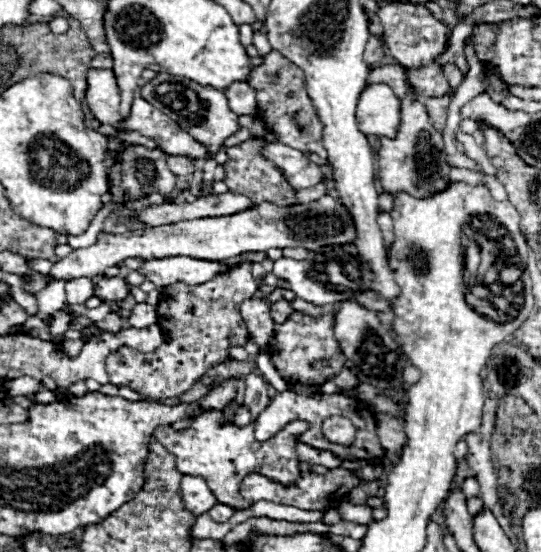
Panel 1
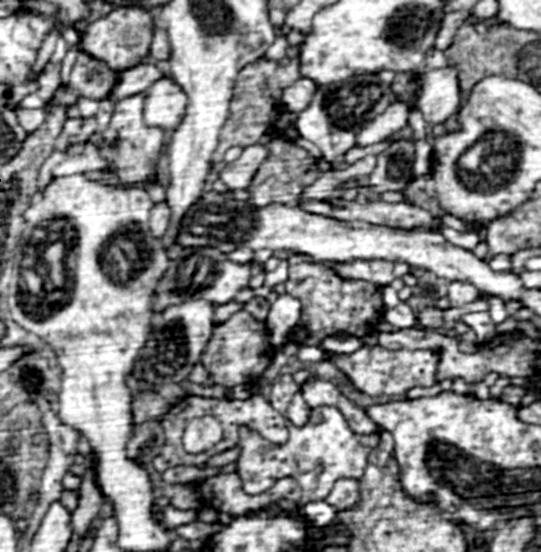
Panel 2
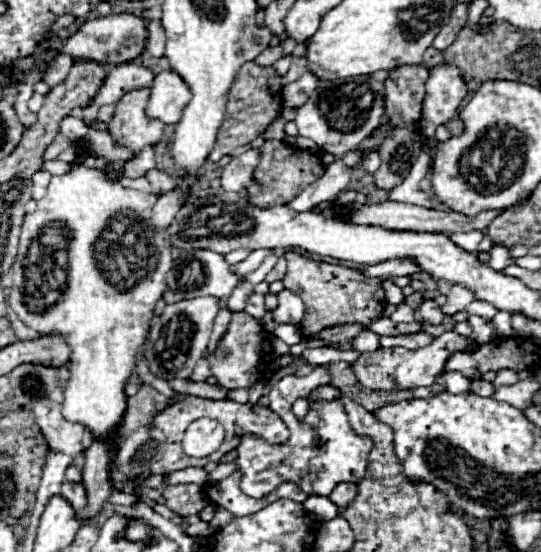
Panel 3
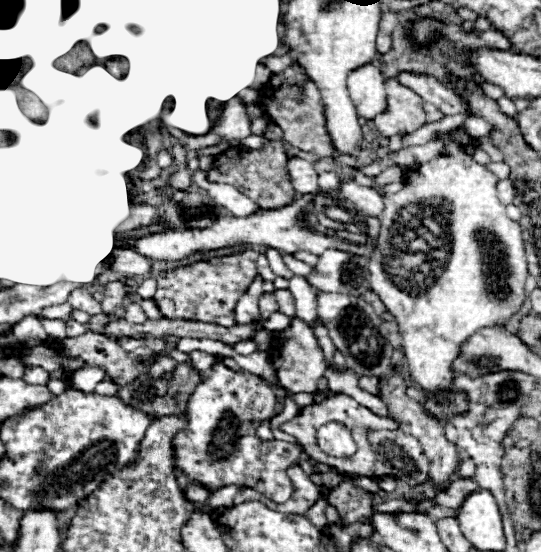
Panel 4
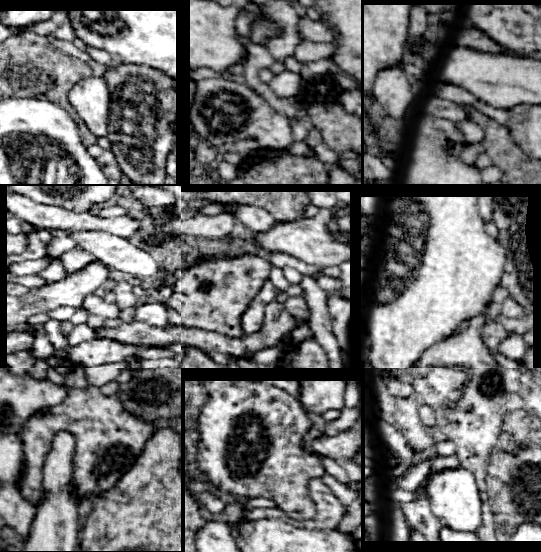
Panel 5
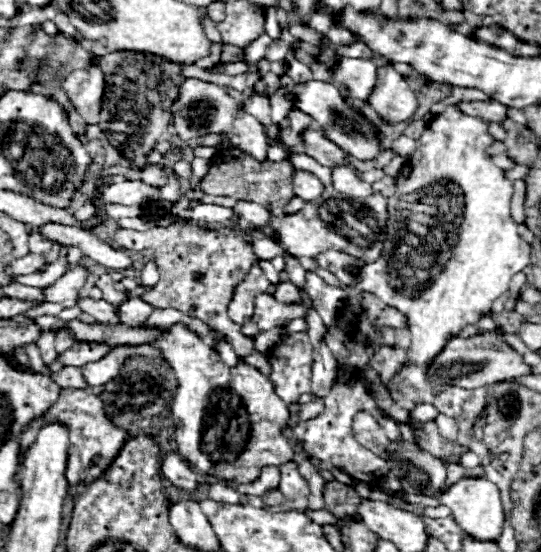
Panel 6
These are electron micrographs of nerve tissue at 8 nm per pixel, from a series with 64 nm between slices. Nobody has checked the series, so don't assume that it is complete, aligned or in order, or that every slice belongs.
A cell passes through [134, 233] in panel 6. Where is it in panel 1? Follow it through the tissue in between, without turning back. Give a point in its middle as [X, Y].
[201, 323]

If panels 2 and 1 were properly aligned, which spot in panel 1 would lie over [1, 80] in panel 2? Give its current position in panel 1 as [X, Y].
[539, 80]

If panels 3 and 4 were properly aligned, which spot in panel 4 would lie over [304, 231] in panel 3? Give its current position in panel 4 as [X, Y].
[236, 231]

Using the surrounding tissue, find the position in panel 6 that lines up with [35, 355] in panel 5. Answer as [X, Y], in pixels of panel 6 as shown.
[25, 353]

